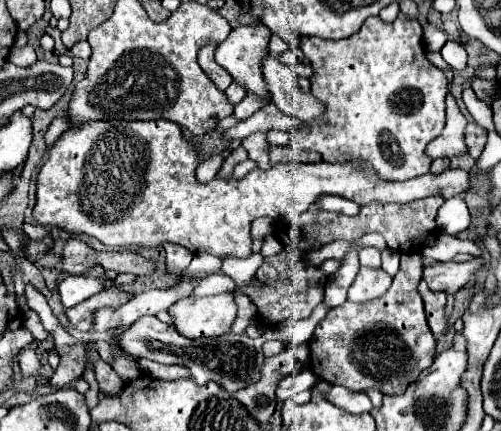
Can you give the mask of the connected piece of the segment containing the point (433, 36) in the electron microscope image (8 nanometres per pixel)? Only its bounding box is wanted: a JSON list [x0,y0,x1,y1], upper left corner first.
[425,25,447,51]

